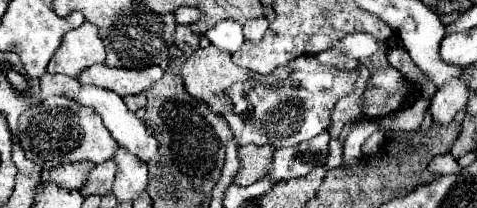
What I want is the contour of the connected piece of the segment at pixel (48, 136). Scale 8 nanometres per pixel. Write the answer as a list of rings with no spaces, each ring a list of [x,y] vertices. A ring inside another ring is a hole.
[[[50,97],[40,105],[30,107],[18,119],[18,131],[18,139],[26,157],[42,169],[52,169],[56,165],[72,161],[104,163],[112,159],[118,147],[118,143],[112,139],[110,131],[104,127],[102,119],[94,113],[94,109],[84,107],[66,97]]]

